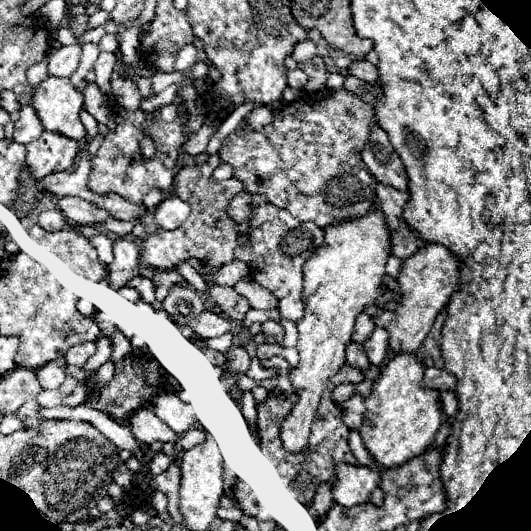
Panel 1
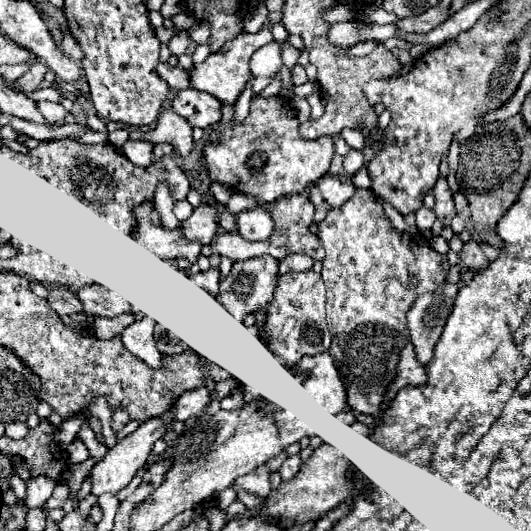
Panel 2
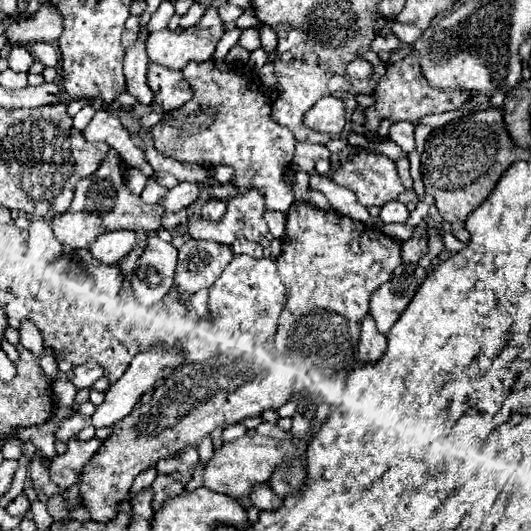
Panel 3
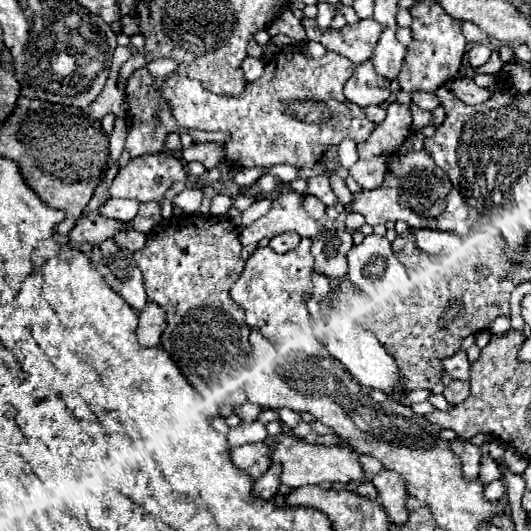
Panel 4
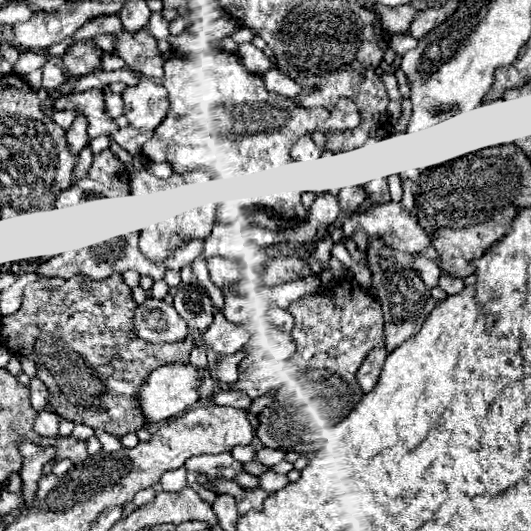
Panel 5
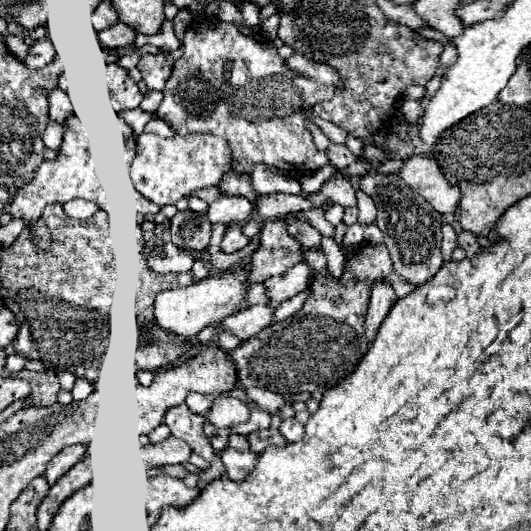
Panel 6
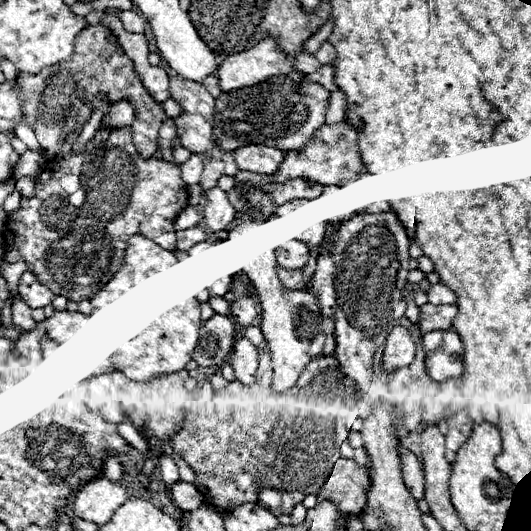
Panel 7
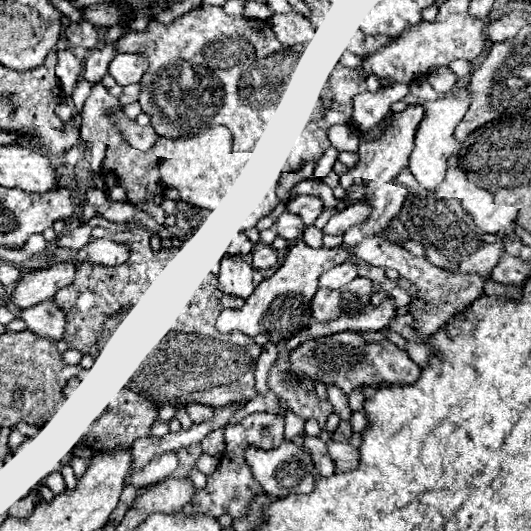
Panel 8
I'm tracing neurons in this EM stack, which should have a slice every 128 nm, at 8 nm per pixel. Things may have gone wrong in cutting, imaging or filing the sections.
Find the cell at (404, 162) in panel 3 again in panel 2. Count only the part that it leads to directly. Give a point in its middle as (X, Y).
(445, 205)

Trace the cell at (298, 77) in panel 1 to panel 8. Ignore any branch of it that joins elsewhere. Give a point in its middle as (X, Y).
(510, 271)

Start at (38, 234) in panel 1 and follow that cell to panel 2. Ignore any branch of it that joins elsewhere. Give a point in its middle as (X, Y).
(95, 188)

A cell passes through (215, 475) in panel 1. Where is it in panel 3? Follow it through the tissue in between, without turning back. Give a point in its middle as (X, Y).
(145, 370)

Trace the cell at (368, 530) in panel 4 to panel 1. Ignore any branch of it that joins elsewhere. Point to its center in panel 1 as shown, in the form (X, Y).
(402, 421)

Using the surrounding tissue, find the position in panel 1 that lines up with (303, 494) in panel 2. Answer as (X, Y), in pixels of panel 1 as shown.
(388, 342)

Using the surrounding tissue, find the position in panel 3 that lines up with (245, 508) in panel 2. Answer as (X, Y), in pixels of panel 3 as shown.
(216, 473)

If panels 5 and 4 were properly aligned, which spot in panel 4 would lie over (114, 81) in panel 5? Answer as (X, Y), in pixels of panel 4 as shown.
(405, 60)

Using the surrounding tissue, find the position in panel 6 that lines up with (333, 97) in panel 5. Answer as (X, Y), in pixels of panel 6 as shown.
(339, 82)

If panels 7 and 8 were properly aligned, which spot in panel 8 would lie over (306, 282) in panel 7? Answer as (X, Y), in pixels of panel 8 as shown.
(306, 305)

